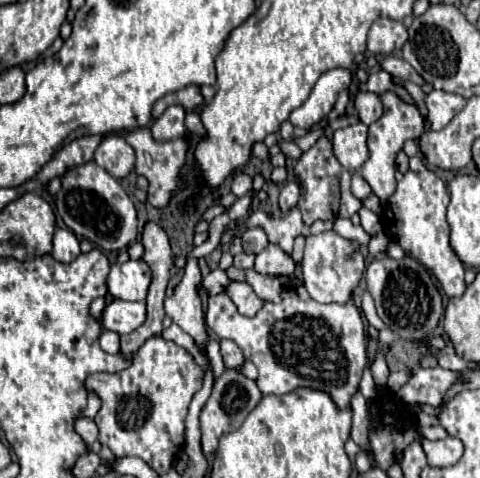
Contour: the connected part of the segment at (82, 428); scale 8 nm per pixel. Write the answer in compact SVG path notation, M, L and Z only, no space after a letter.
M80 418L76 422L76 432L84 438L84 442L90 447L98 439L98 426L92 418Z

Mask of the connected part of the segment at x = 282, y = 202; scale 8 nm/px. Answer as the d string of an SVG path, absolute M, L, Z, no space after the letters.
M292 180L292 182L286 182L286 184L282 186L280 198L278 198L278 206L280 206L282 214L290 212L290 210L296 206L298 198L300 198L300 188L296 186L296 182L294 182L294 180Z

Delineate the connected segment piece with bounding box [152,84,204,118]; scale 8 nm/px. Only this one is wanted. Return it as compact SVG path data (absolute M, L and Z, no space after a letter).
M192 84L192 86L186 86L184 90L166 94L164 98L160 98L160 100L154 104L154 108L152 108L152 116L158 118L158 116L160 116L168 106L172 106L172 104L180 104L180 106L184 106L188 112L196 110L198 106L204 104L204 96L200 94L200 86Z

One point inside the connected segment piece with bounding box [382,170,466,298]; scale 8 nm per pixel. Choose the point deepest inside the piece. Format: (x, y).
(415, 215)

